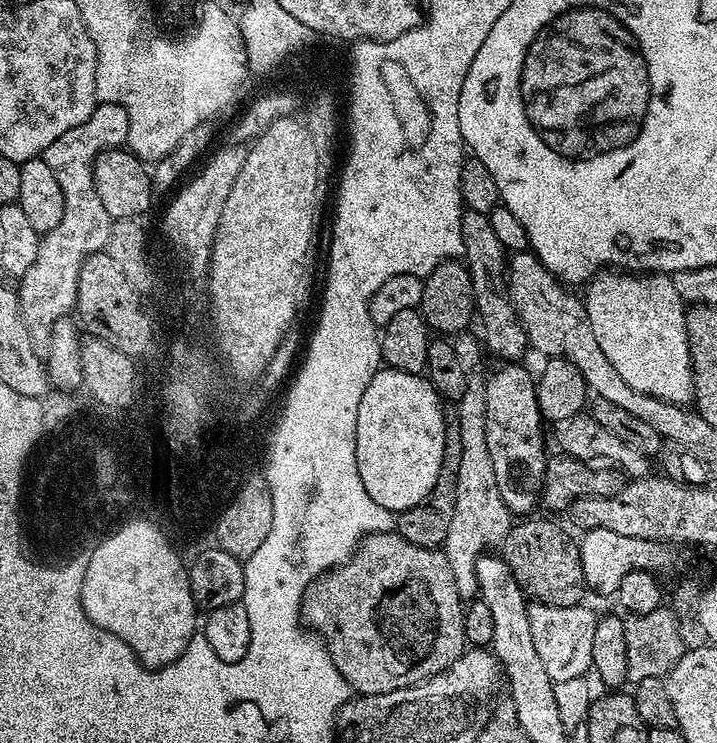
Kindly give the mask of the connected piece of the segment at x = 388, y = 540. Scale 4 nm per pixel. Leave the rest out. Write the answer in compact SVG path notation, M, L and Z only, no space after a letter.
M393 530L371 532L347 564L310 582L300 619L323 640L349 689L373 696L421 684L463 656L465 609L443 551L414 546Z

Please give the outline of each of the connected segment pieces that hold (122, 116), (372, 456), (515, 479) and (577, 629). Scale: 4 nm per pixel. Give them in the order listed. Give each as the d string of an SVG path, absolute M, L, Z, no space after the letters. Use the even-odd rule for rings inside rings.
M100 102L90 118L82 122L82 126L66 130L62 138L54 138L54 142L50 142L50 146L46 146L42 153L46 166L50 166L50 170L54 170L54 178L58 178L58 187L62 189L62 202L66 202L66 210L62 210L62 222L58 222L54 230L41 235L38 258L34 258L34 266L30 266L30 270L26 270L26 274L18 280L22 322L26 322L30 342L37 350L47 349L54 322L75 309L78 274L82 270L82 262L90 254L103 252L108 247L114 218L106 214L106 206L102 206L98 199L92 171L100 152L105 152L108 148L119 148L127 145L127 142L126 112L117 104Z
M384 366L374 374L374 378L370 378L370 386L366 386L362 402L358 402L356 457L362 486L366 486L366 494L370 494L378 506L399 514L415 504L423 504L434 482L438 482L438 470L442 466L445 411L442 398L428 381L427 375Z
M504 362L486 376L486 446L490 446L494 474L502 477L503 487L509 493L519 488L524 492L539 489L544 482L546 451L544 432L540 427L545 427L546 421L540 415L536 376L528 373L522 365L520 362ZM524 460L536 461L524 464Z
M532 602L528 605L534 650L538 650L538 659L546 674L550 674L553 684L567 682L569 678L588 676L592 668L590 650L594 643L594 626L598 616L584 607L583 603L574 606L550 606Z

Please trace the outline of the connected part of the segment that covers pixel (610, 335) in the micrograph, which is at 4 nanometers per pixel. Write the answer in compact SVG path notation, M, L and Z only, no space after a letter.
M601 270L588 281L583 293L584 309L588 315L590 326L594 330L594 338L598 338L598 346L602 354L610 358L610 366L626 382L626 386L634 386L647 396L665 400L671 404L688 406L693 403L696 391L692 381L692 359L686 334L686 305L674 290L674 282L668 274L633 274L627 270Z

